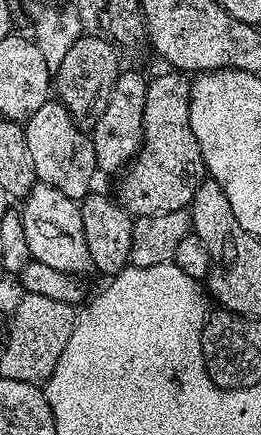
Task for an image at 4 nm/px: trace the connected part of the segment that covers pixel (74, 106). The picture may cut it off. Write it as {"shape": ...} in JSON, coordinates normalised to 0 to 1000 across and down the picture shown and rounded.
{"shape":[[[314,80],[249,117],[249,136],[234,136],[234,154],[203,163],[203,214],[230,237],[264,255],[280,283],[322,301],[360,297],[372,274],[410,244],[418,218],[433,209],[433,191],[456,179],[464,152],[444,106],[406,83],[337,85]]]}

